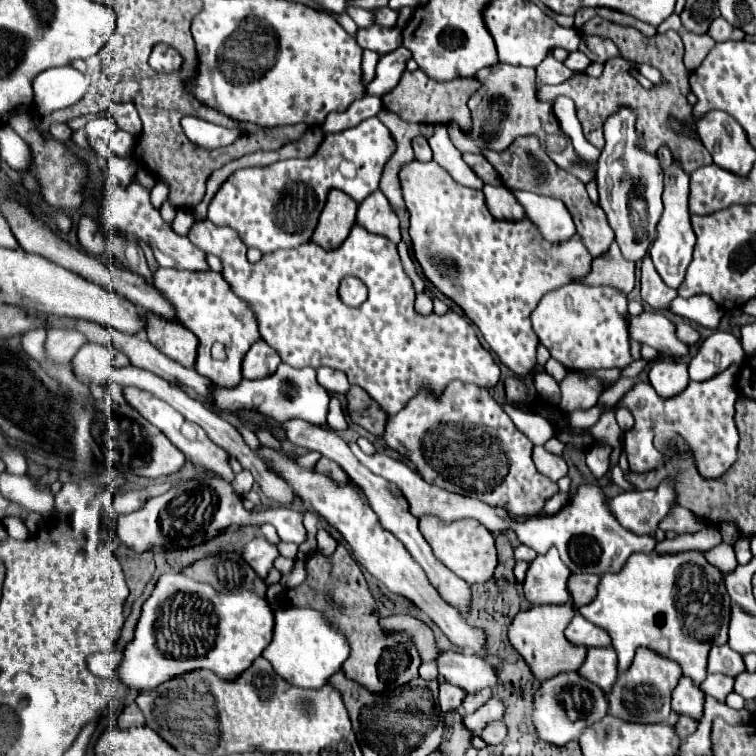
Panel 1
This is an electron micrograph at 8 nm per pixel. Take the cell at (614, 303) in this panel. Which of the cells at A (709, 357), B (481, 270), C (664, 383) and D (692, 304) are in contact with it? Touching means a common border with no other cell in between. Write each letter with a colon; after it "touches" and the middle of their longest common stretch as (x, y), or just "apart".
A: apart
B: touches (537, 305)
C: apart
D: apart

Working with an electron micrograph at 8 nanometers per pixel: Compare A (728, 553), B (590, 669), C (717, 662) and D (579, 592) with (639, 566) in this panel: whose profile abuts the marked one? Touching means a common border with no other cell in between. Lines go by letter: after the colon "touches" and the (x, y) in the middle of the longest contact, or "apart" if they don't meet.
A: touches (713, 564)
B: touches (616, 658)
C: touches (708, 655)
D: touches (595, 595)

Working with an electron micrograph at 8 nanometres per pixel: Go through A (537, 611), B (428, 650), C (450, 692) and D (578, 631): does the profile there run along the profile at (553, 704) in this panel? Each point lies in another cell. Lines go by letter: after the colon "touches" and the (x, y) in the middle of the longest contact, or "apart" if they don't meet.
A: touches (558, 674)
B: apart
C: apart
D: apart

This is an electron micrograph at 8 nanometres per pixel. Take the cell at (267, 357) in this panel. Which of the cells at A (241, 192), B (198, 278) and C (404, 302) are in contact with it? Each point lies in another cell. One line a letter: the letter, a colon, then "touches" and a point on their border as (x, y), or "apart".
A: apart
B: touches (245, 355)
C: touches (272, 348)

